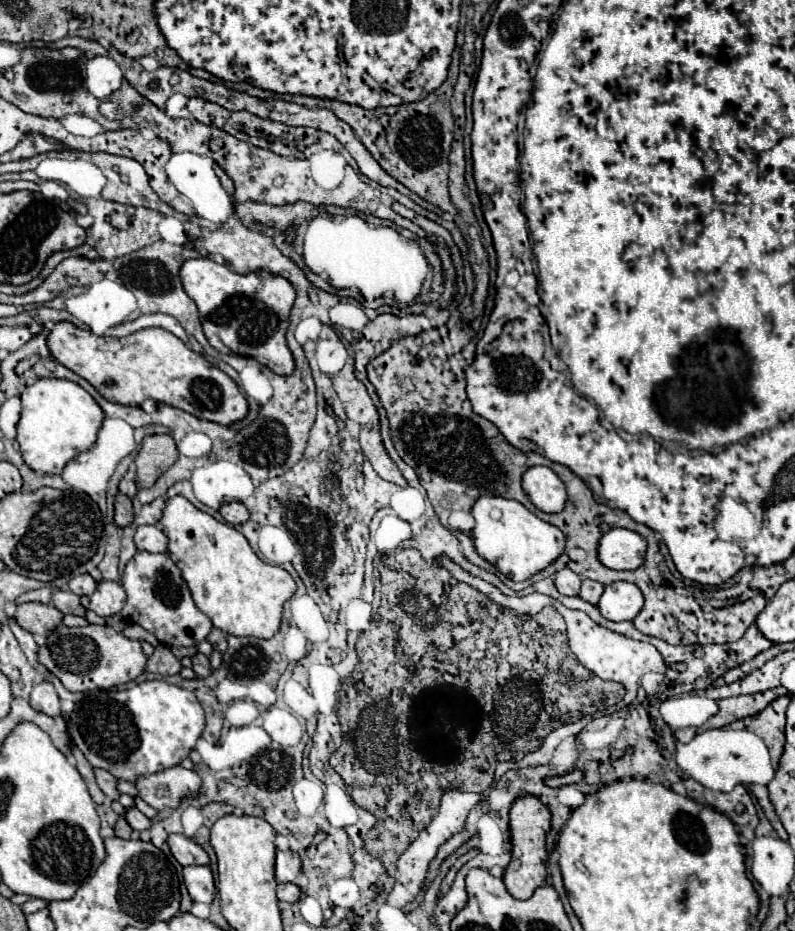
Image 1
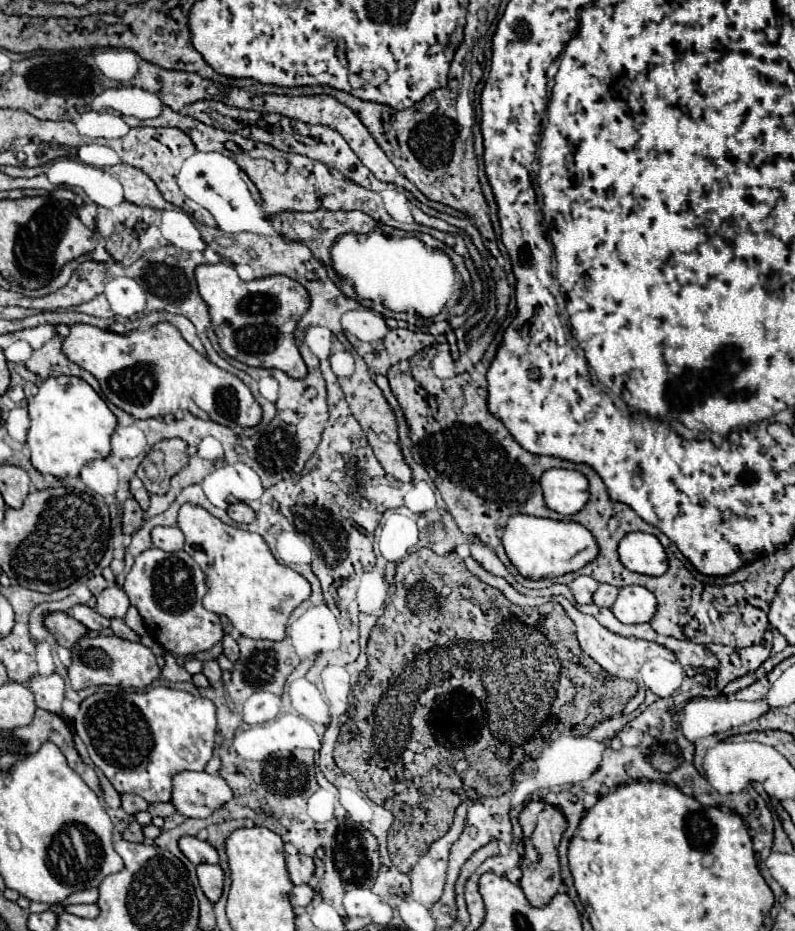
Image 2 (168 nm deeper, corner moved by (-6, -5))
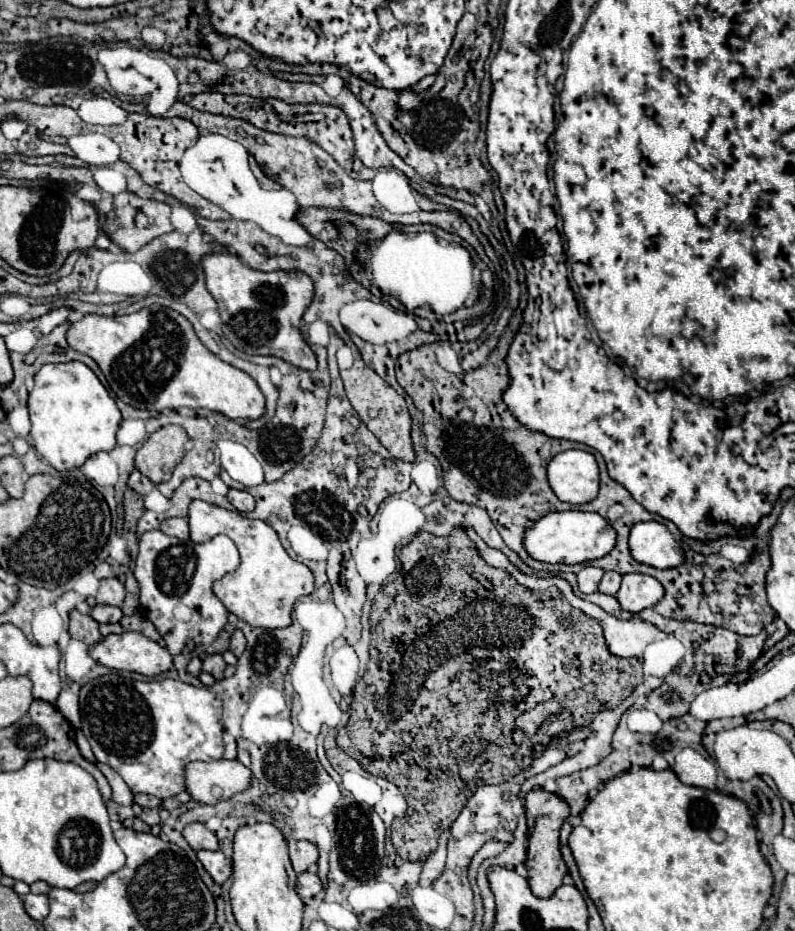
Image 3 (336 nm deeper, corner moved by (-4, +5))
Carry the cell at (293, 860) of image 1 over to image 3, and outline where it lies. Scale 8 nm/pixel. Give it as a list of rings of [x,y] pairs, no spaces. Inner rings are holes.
[[[291,841],[289,855],[291,855],[291,863],[293,863],[295,873],[307,871],[319,859],[319,851],[311,841]]]

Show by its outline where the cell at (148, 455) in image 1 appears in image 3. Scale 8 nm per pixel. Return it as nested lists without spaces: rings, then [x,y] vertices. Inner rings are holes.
[[[167,425],[149,435],[145,445],[137,451],[135,467],[155,485],[171,477],[175,465],[185,455],[187,433],[179,425]]]

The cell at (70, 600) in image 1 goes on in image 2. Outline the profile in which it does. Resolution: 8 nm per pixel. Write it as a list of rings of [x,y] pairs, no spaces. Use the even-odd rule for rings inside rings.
[[[75,605],[71,609],[71,617],[77,619],[79,623],[83,623],[87,629],[95,629],[95,631],[101,631],[101,629],[107,629],[109,627],[109,619],[107,617],[101,617],[99,613],[95,613],[95,609],[87,607],[87,605]]]

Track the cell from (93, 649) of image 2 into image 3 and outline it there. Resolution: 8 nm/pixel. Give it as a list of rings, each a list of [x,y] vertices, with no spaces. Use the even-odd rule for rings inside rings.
[[[133,631],[105,637],[91,647],[91,655],[97,663],[111,669],[135,671],[147,677],[161,675],[173,665],[173,657],[165,647],[147,639],[143,633]]]

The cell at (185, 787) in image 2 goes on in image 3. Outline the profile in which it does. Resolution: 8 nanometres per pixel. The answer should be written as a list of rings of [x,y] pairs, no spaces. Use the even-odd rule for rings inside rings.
[[[193,761],[187,765],[187,791],[199,803],[225,801],[253,783],[253,773],[241,761]]]

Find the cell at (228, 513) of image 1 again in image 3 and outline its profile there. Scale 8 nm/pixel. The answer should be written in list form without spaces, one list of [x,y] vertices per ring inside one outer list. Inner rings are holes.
[[[229,489],[227,499],[231,501],[231,505],[241,511],[241,513],[249,513],[255,509],[255,497],[249,491],[239,491],[239,489]]]

